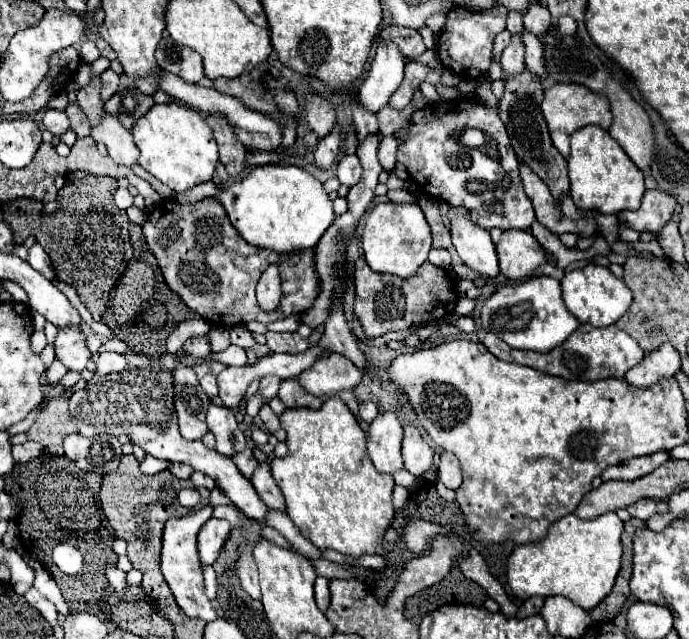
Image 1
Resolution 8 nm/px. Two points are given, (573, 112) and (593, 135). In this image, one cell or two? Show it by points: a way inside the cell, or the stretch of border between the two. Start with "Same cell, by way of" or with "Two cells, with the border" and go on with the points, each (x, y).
Two cells, with the border (567, 158), (571, 152), (571, 137), (576, 130), (584, 126), (594, 125), (608, 131)

